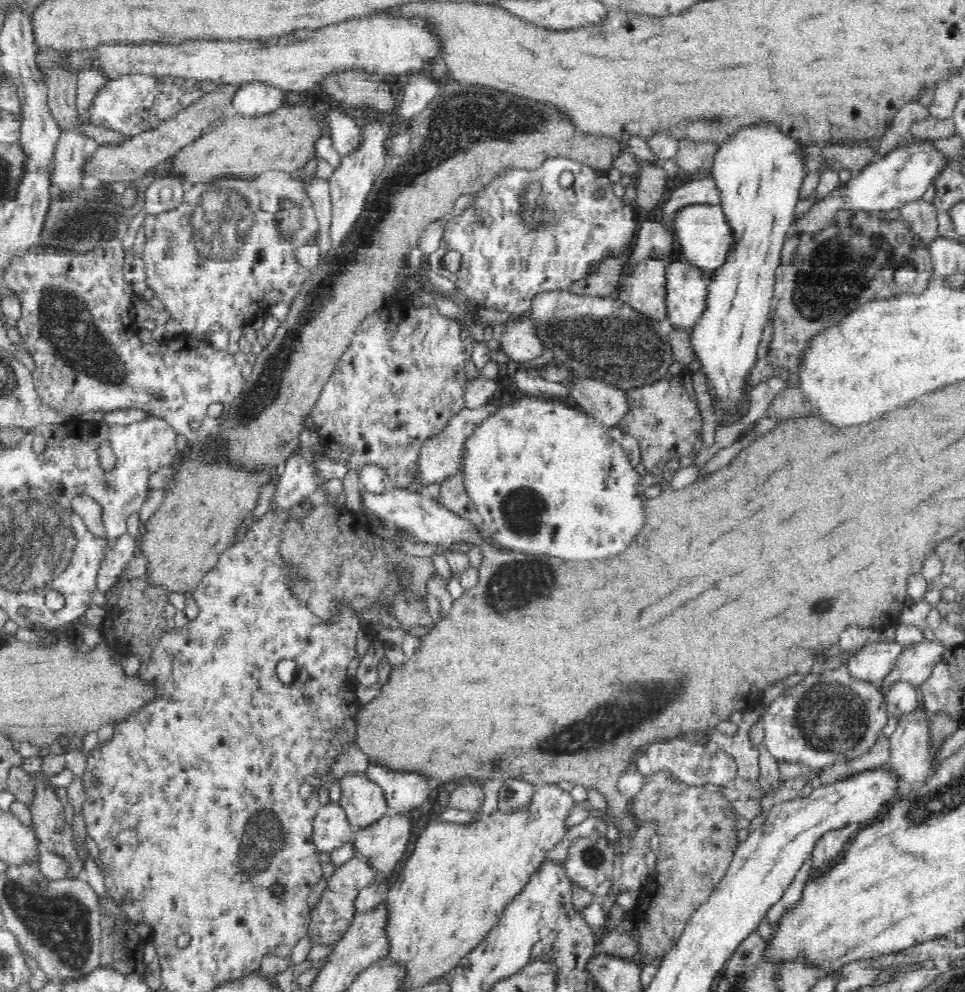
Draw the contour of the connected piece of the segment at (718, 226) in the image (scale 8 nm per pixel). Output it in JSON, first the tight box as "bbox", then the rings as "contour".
{"bbox":[670,205,736,276],"contour":[[[720,205],[686,206],[676,214],[670,228],[677,236],[679,249],[686,263],[698,266],[707,276],[714,276],[724,264],[728,263],[734,244],[736,244],[734,229],[730,228],[728,217]]]}

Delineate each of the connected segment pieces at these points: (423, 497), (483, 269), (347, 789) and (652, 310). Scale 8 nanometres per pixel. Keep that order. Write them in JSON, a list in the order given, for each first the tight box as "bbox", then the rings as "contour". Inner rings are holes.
[{"bbox":[359,484,485,548],"contour":[[[362,484],[359,488],[359,496],[361,496],[359,498],[361,508],[366,515],[373,514],[389,524],[406,528],[412,535],[418,537],[418,547],[425,543],[444,546],[444,548],[454,548],[458,543],[478,546],[485,541],[481,531],[474,530],[474,525],[467,517],[448,510],[424,490],[394,488],[394,490],[370,492]]]},{"bbox":[428,157,638,316],"contour":[[[570,157],[546,158],[541,166],[534,171],[528,171],[526,168],[514,168],[513,166],[506,167],[484,188],[474,193],[474,200],[472,200],[472,204],[466,210],[462,210],[458,216],[452,216],[449,221],[444,221],[440,246],[438,246],[434,253],[428,256],[428,270],[432,270],[432,272],[447,278],[455,285],[456,290],[464,293],[464,296],[468,297],[468,299],[476,301],[480,307],[496,308],[496,310],[502,311],[506,316],[513,313],[527,315],[531,306],[534,305],[534,300],[538,299],[538,296],[546,292],[555,292],[555,290],[567,291],[570,284],[581,279],[587,279],[590,274],[590,264],[594,260],[602,260],[602,258],[606,259],[609,257],[617,258],[627,251],[636,230],[638,222],[637,211],[634,206],[622,203],[622,200],[614,194],[612,186],[614,186],[614,183],[608,179],[605,173],[599,169],[590,168],[590,165],[582,164],[581,161],[575,161]],[[564,170],[570,170],[572,176],[574,176],[574,182],[569,188],[563,188],[559,184],[559,174]],[[450,252],[460,252],[460,268],[456,272],[450,272],[446,268],[446,256]]]},{"bbox":[338,773,389,831],"contour":[[[366,773],[346,774],[338,779],[344,808],[355,831],[367,827],[388,812],[389,803],[385,800],[382,787],[374,783]]]},{"bbox":[615,259,667,321],"contour":[[[664,259],[631,263],[627,278],[615,295],[638,312],[656,321],[667,320],[667,267]]]}]

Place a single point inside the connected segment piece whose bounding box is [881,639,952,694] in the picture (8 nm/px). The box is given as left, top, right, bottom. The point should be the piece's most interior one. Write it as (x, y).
(915, 664)

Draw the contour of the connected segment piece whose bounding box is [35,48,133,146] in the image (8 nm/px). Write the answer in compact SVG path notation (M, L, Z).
M68 49L63 50L37 50L35 54L35 60L37 62L38 71L42 76L42 79L48 87L47 90L47 107L56 124L63 131L75 130L88 138L92 138L104 146L118 146L118 144L124 144L132 137L133 134L122 133L120 129L114 129L108 127L108 125L97 125L92 121L82 119L80 111L78 111L77 105L77 80L78 74L74 76L71 72L66 72L64 66L62 66L62 58L64 54L68 52Z

